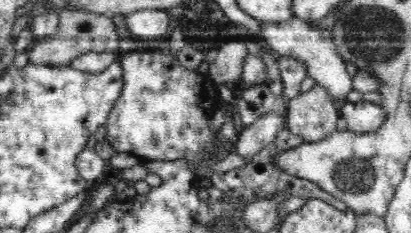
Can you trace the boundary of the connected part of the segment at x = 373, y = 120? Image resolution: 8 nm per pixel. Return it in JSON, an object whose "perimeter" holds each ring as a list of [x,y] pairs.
{"perimeter":[[[347,100],[339,113],[345,118],[348,134],[376,133],[386,120],[385,109],[381,105],[363,100],[358,103]]]}

